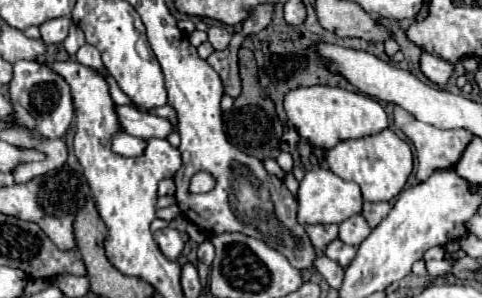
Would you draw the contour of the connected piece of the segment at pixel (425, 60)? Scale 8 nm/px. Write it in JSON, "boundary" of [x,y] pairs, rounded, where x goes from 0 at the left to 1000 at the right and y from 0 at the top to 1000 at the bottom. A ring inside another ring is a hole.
{"boundary":[[[876,178],[871,232],[909,292],[921,292],[925,272],[934,265],[934,252],[938,252],[938,218],[925,211],[921,198],[909,198],[909,191],[892,185],[892,178]]]}

